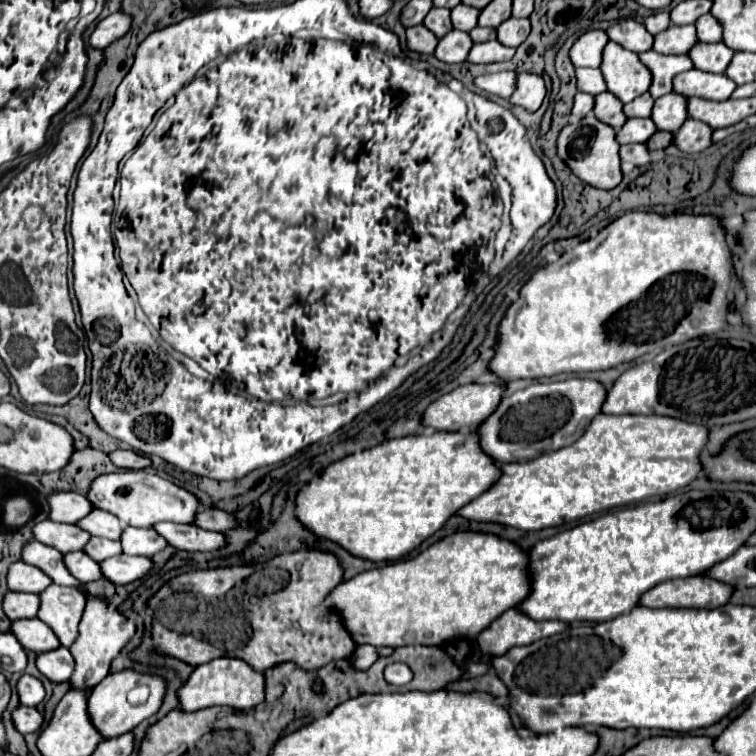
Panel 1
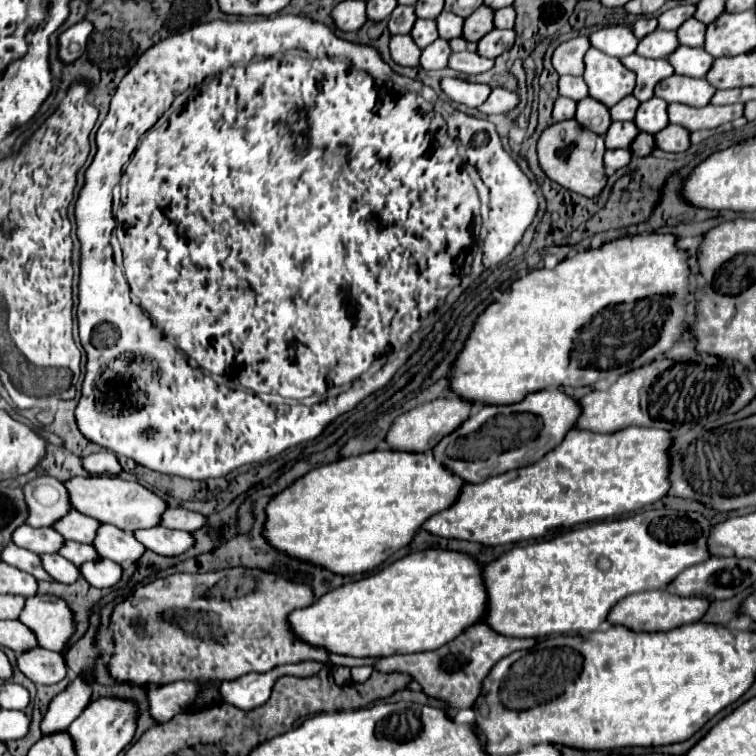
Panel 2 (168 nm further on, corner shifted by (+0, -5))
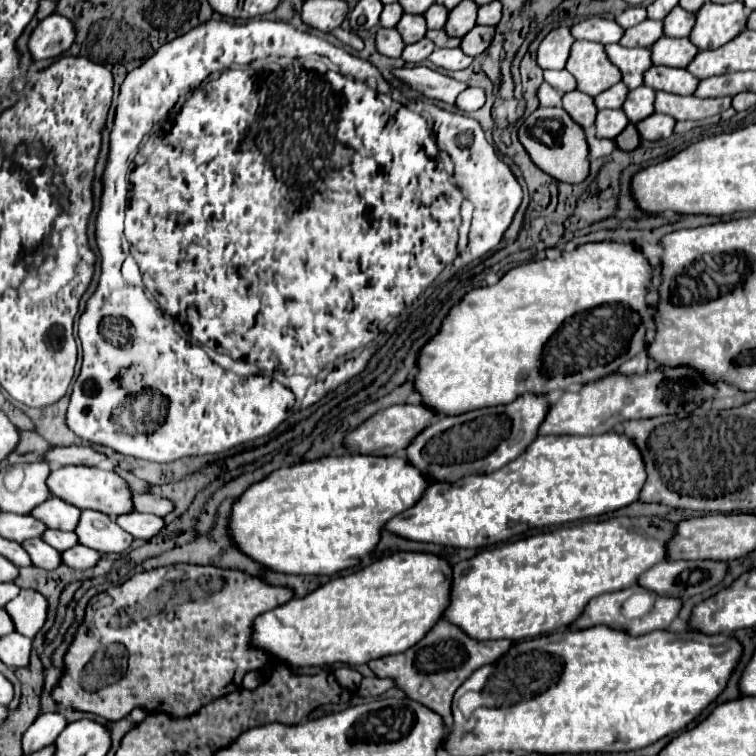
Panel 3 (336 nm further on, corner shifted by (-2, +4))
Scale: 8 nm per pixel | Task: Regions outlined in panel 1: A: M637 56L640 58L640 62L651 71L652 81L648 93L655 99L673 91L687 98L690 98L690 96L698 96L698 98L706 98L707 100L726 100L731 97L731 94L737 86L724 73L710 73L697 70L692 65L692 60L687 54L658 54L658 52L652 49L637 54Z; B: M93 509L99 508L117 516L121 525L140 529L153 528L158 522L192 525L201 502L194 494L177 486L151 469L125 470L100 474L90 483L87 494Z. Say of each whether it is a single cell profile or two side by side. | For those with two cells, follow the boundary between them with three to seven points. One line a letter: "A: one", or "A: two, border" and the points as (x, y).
A: two, border (693, 68), (691, 67), (678, 73), (671, 80), (673, 90)
B: one

